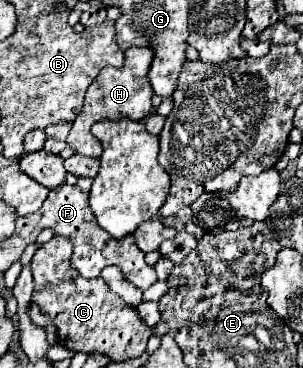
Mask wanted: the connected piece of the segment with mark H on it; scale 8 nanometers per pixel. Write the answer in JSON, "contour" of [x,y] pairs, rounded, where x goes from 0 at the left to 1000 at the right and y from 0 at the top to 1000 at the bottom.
{"contour":[[[436,128],[416,144],[416,166],[396,188],[376,182],[343,182],[330,204],[310,215],[310,226],[290,236],[284,264],[277,264],[277,291],[257,307],[257,318],[238,334],[231,367],[218,378],[224,399],[238,399],[264,421],[327,429],[340,413],[330,383],[297,361],[297,345],[330,329],[330,323],[389,323],[389,318],[422,318],[436,329],[475,323],[502,302],[502,236],[488,226],[488,182],[502,160],[502,133],[488,128]]]}

